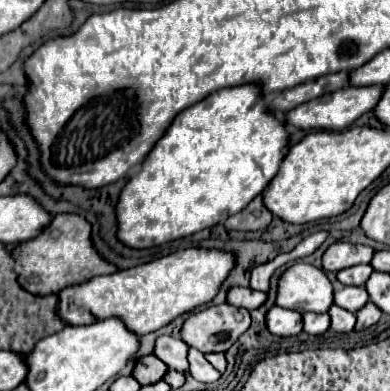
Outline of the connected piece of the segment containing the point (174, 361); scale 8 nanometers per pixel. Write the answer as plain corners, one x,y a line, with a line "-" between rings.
159,336
155,340
155,350
153,354
165,362
171,370
185,372
189,362
187,362
187,350
189,346
181,338
171,338
171,336

